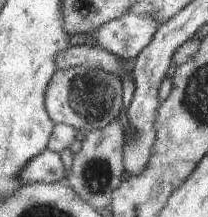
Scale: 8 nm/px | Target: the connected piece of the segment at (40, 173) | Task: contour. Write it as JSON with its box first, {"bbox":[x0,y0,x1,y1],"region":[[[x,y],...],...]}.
{"bbox":[22,148,68,186],"region":[[[48,148],[40,157],[29,163],[27,169],[23,171],[22,181],[24,186],[59,184],[65,183],[68,176],[62,155]]]}

